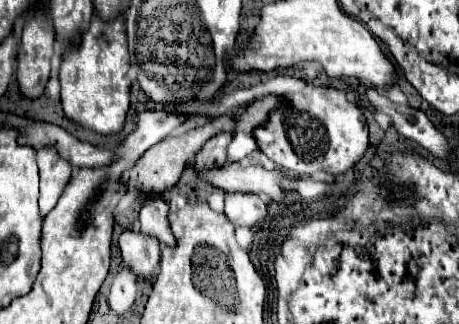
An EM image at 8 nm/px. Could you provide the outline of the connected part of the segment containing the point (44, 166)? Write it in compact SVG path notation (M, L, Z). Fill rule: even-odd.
M54 147L38 149L38 167L40 167L40 213L42 217L56 205L60 199L74 167L62 159Z

